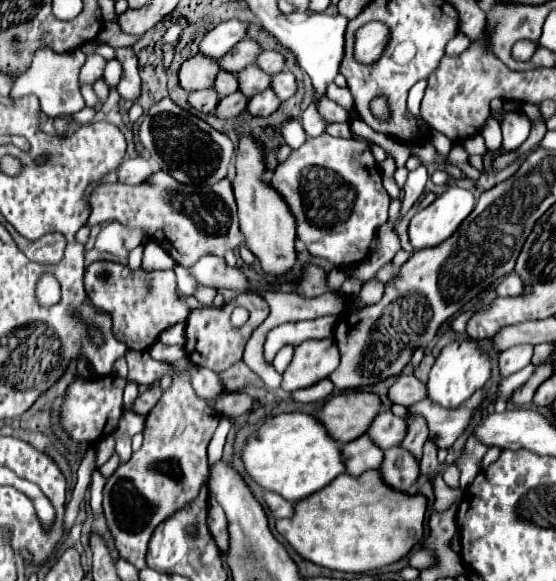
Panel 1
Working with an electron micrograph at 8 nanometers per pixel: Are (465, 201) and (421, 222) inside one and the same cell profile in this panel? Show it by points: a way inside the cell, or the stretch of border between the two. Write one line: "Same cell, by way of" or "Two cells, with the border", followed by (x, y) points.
Same cell, by way of (463, 201), (449, 205)

